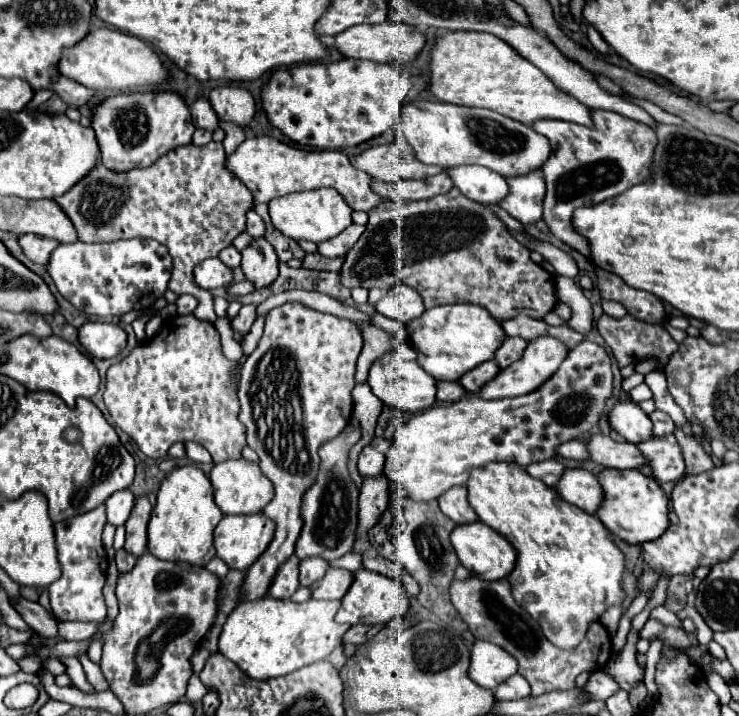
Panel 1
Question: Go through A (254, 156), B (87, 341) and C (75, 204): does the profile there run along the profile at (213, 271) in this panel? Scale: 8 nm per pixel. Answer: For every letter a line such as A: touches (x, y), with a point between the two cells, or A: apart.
A: apart
B: apart
C: touches (193, 276)

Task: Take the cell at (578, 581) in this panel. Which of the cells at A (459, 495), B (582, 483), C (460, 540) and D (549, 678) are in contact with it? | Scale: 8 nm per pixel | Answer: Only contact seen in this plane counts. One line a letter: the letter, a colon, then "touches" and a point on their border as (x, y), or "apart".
A: touches (470, 504)
B: touches (572, 503)
C: touches (504, 536)
D: touches (540, 626)

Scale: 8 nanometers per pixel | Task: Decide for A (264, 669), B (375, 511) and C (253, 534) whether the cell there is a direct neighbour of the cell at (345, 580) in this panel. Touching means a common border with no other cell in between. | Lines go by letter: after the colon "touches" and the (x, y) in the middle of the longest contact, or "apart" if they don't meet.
A: touches (325, 599)
B: apart
C: apart

